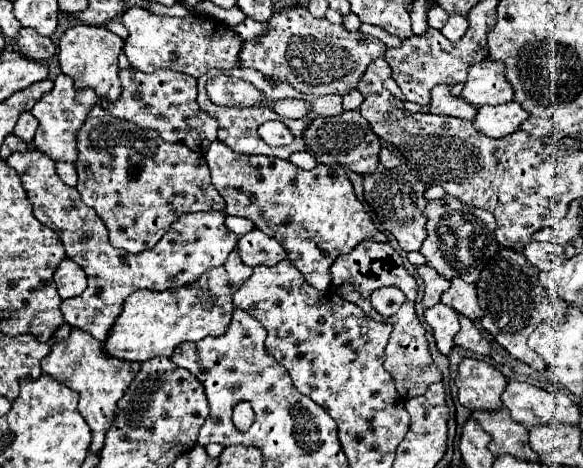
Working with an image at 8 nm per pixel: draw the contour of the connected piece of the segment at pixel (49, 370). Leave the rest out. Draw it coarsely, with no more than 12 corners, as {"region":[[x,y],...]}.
{"region":[[73,328],[41,364],[79,392],[93,452],[139,362],[115,360]]}

